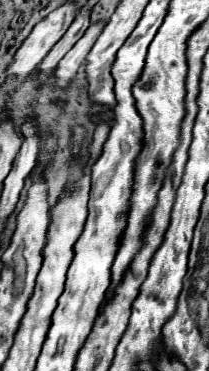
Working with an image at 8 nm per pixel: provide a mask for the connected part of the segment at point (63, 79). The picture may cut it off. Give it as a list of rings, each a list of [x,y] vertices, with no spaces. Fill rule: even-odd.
[[[97,23],[97,25],[91,25],[85,35],[73,45],[73,49],[61,59],[61,63],[57,65],[55,69],[55,87],[67,87],[71,77],[75,75],[75,71],[85,63],[85,57],[89,53],[89,49],[93,47],[95,39],[99,37],[101,29],[103,29],[105,23]]]

